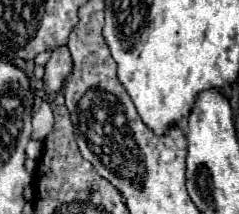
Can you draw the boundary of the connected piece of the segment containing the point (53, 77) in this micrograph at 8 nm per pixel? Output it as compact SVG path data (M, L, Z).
M60 47L52 51L52 57L44 69L46 69L44 71L44 93L46 95L60 93L66 75L72 71L72 59L68 53L68 47Z

